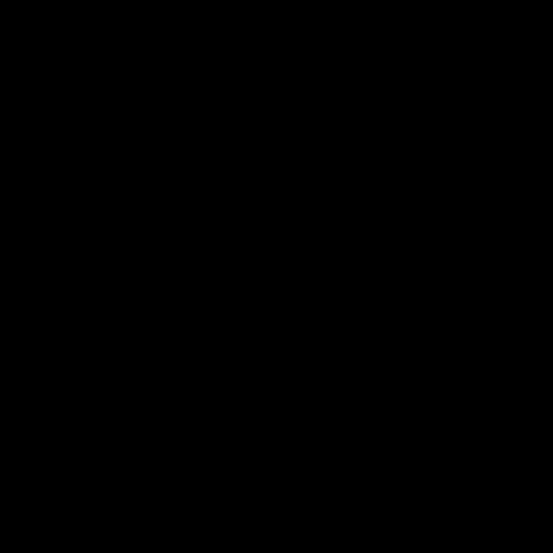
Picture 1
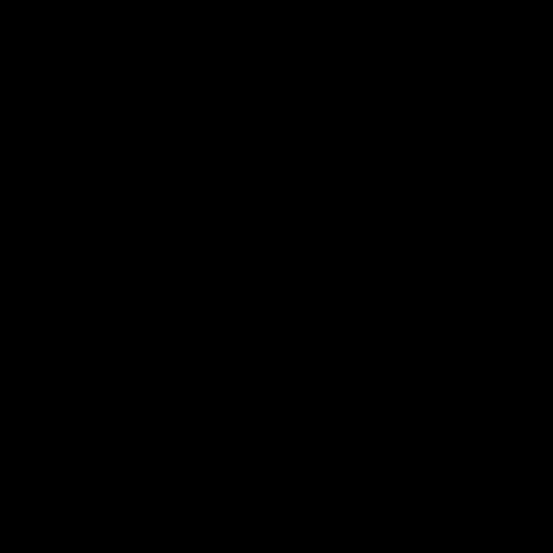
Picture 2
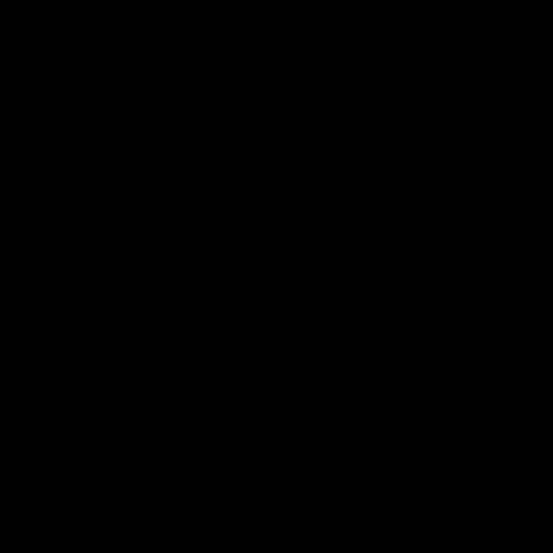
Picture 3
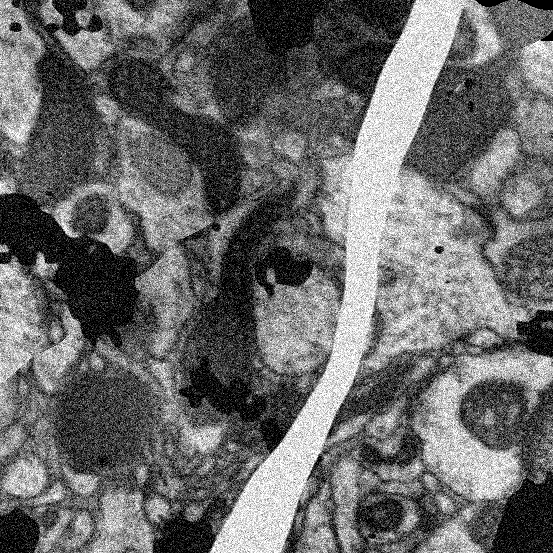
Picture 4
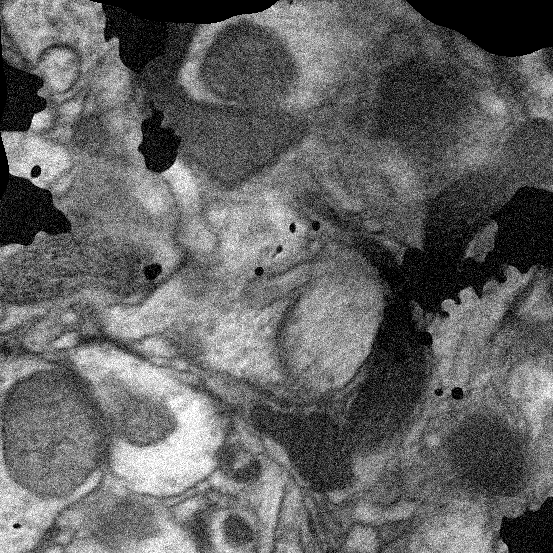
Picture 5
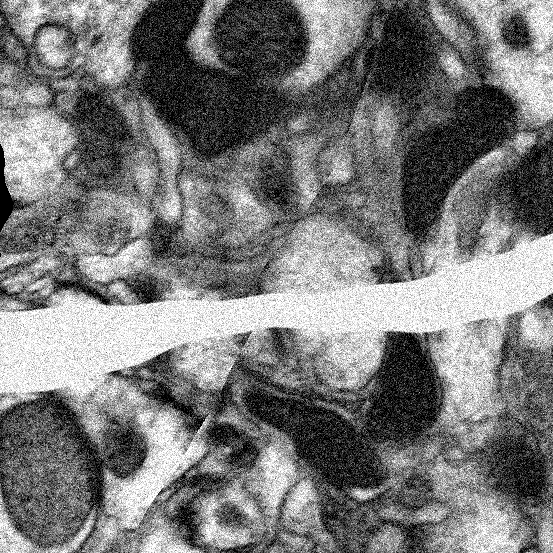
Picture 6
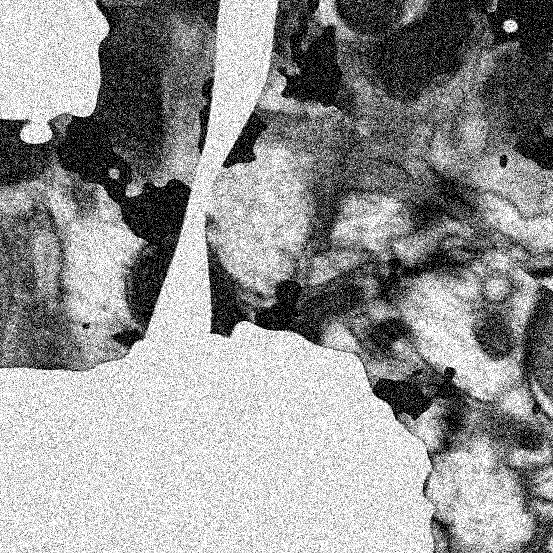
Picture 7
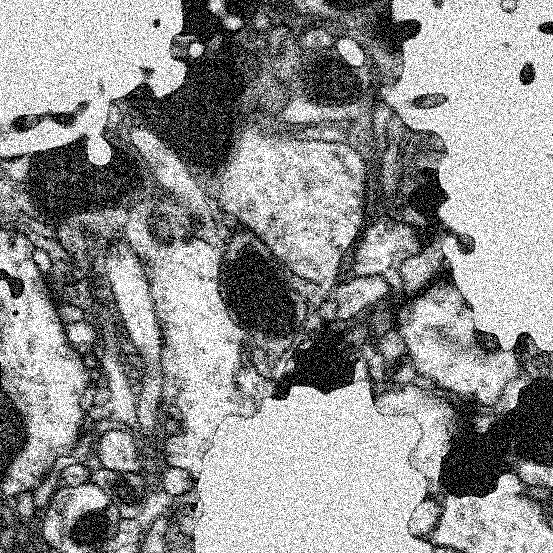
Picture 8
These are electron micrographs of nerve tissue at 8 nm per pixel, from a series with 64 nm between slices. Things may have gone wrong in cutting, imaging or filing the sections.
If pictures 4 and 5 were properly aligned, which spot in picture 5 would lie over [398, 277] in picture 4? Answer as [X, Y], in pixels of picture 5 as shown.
[261, 289]

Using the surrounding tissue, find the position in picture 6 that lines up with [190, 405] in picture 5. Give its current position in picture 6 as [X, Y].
[159, 419]

